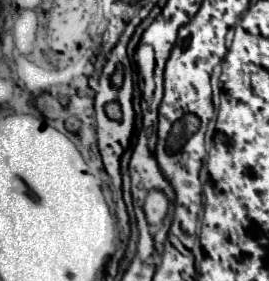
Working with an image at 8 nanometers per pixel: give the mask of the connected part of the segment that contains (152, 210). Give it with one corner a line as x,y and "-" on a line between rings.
151,189
145,199
145,205
143,205
143,211
145,211
149,225
161,223
163,217
167,215
167,207
169,207
169,201
167,201
165,193
161,189

